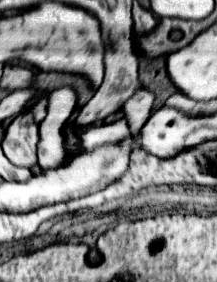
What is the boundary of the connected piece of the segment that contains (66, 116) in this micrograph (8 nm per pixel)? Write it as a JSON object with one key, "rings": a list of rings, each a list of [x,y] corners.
{"rings":[[[64,87],[72,93],[68,93],[68,99],[62,99],[60,89],[52,91],[48,97],[48,115],[40,123],[40,143],[38,143],[38,163],[46,169],[58,169],[68,159],[70,153],[66,149],[66,137],[64,129],[70,123],[70,117],[76,109],[76,93],[72,87]]]}

